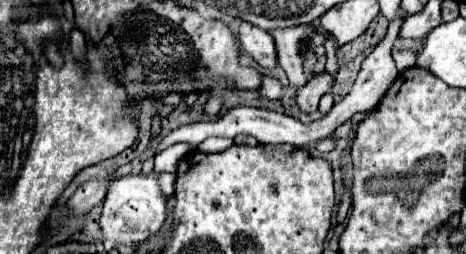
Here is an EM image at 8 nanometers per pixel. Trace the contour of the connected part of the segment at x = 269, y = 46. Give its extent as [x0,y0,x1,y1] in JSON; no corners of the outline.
[237,21,277,69]

